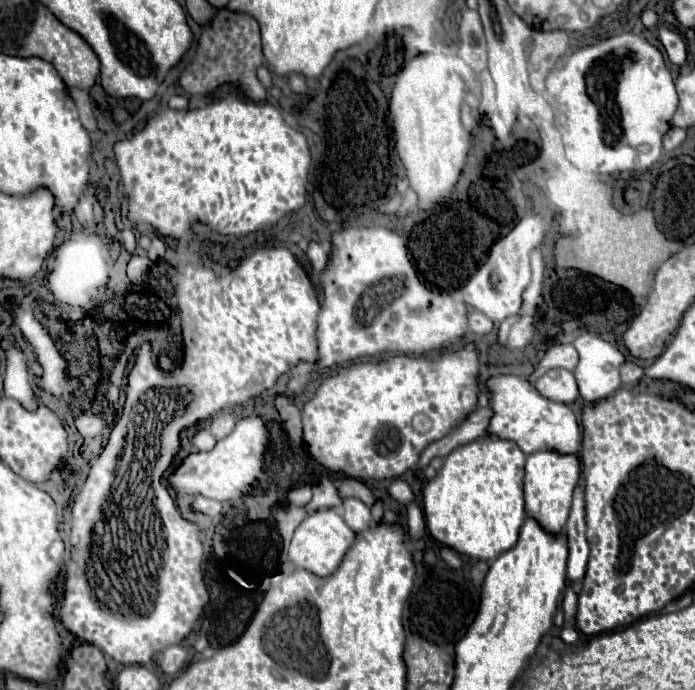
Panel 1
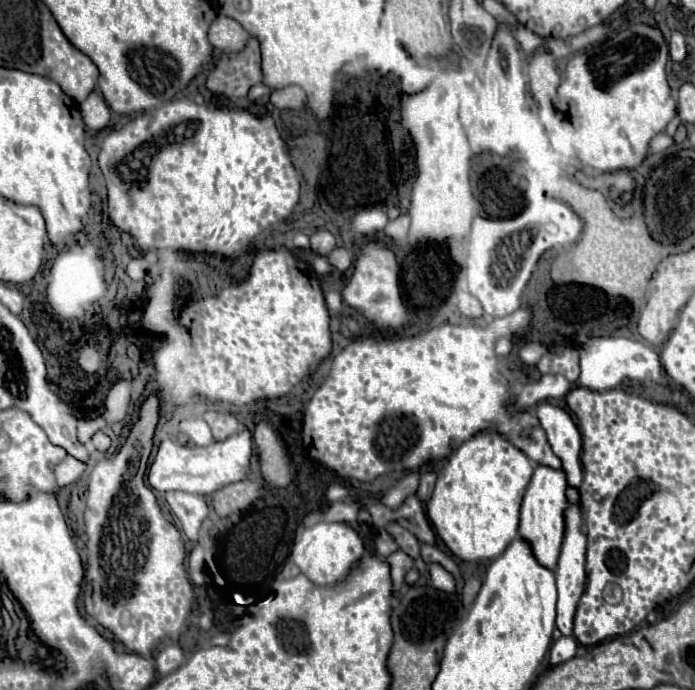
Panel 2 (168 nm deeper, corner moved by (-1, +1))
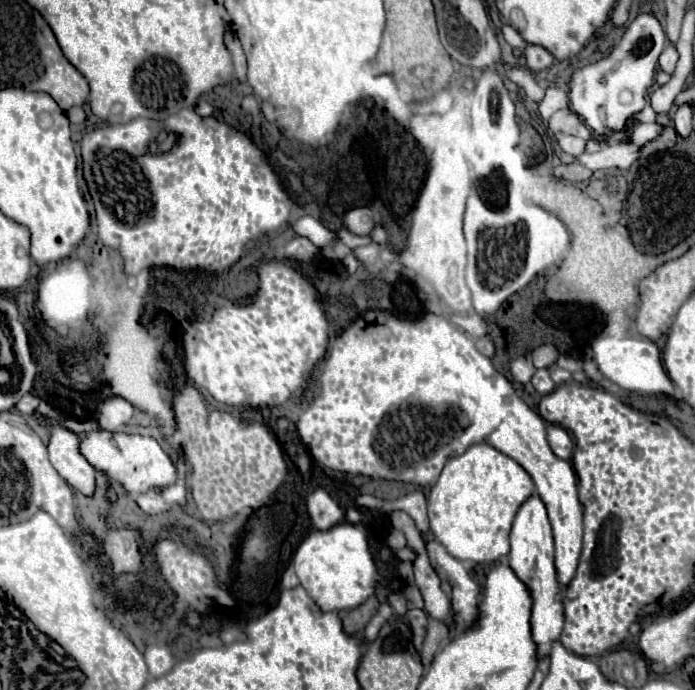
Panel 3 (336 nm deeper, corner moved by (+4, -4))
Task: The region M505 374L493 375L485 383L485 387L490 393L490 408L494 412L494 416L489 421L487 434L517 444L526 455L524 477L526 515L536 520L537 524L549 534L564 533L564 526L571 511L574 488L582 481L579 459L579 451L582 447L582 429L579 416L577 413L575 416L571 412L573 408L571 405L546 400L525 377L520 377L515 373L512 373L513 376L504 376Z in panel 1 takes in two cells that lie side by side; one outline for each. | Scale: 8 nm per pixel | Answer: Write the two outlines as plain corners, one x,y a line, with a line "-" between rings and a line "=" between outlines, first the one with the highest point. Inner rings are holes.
512,373
513,376
504,376
505,374
493,375
485,383
490,393
490,408
494,412
487,434
517,444
525,455
542,451
579,455
582,429
578,414
575,416
571,412
573,406
546,400
525,377
515,373
=
542,451
526,455
525,477
524,477
524,503
528,517
537,521
537,524
549,532
549,534
564,533
564,526
567,523
572,505
572,494
574,488
581,484
581,463
579,455
565,455
559,452

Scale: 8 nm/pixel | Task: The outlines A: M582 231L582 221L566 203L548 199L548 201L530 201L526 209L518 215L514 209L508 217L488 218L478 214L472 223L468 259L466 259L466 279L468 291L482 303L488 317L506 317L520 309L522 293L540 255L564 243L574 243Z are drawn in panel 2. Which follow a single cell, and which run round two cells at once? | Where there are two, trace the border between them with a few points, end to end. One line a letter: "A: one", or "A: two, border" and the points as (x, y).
A: one

